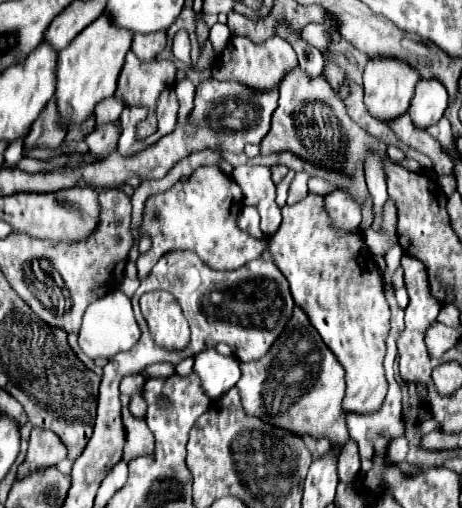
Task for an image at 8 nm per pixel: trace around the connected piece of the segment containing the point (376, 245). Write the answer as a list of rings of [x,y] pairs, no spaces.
[[[386,200],[382,208],[382,226],[380,230],[368,228],[364,230],[364,240],[374,256],[386,256],[386,252],[398,244],[396,234],[396,204],[392,200]]]

